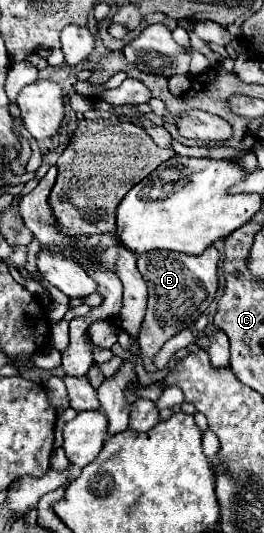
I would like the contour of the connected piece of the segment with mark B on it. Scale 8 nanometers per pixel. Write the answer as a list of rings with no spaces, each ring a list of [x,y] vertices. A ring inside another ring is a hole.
[[[215,247],[205,249],[201,255],[185,255],[167,249],[155,249],[137,255],[137,269],[145,277],[149,287],[147,311],[139,331],[141,357],[147,371],[155,371],[151,357],[161,351],[163,343],[169,341],[173,335],[181,333],[183,329],[193,327],[193,323],[213,303],[217,291],[217,261],[219,251]]]

